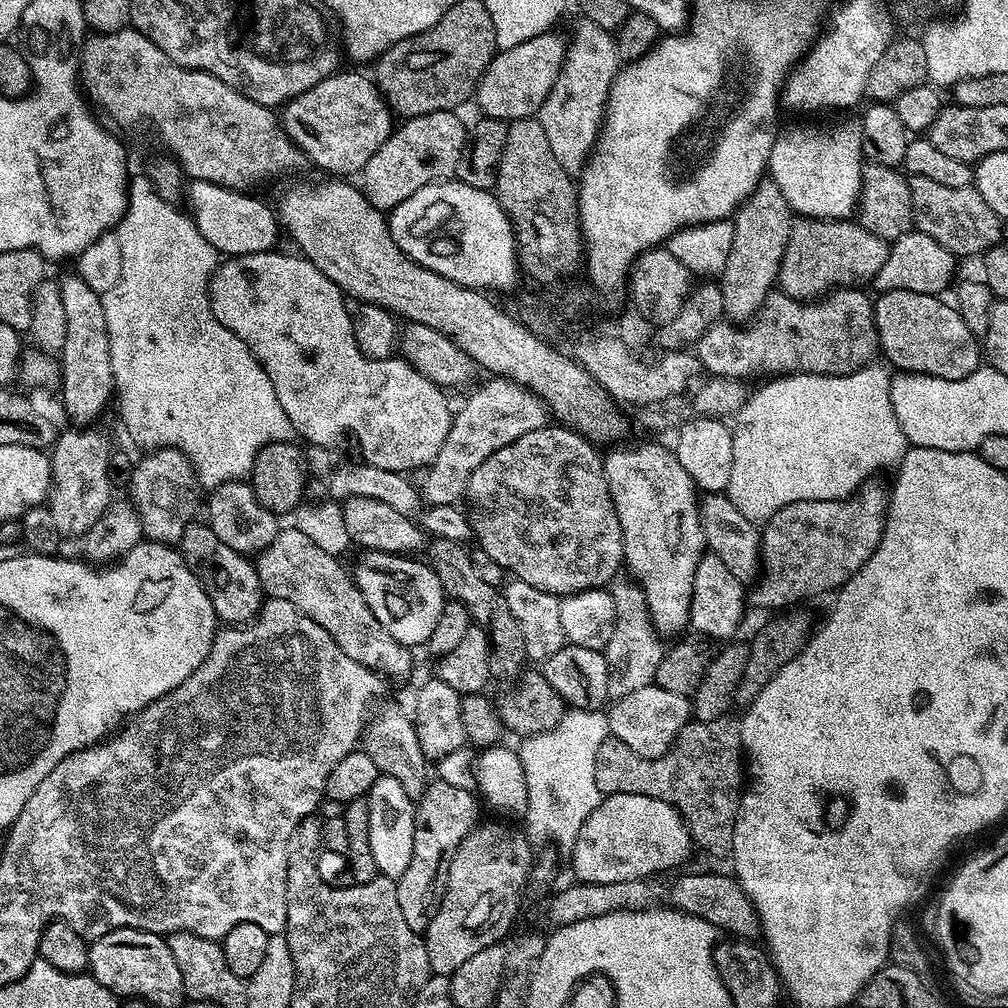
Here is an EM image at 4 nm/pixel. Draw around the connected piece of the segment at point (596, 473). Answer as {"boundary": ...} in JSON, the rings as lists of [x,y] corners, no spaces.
{"boundary":[[[550,424],[545,428],[528,432],[508,446],[496,450],[492,456],[474,470],[465,493],[466,500],[469,500],[472,508],[471,512],[470,510],[468,512],[468,518],[473,529],[473,535],[480,542],[478,544],[479,549],[490,555],[490,558],[494,558],[515,579],[527,582],[530,586],[537,587],[538,590],[545,590],[546,593],[565,596],[584,592],[587,589],[607,587],[619,575],[624,564],[624,535],[622,534],[621,522],[618,521],[617,511],[614,510],[613,500],[610,498],[603,457],[597,451],[599,449],[576,429],[571,429],[562,424],[558,424],[558,426]]]}

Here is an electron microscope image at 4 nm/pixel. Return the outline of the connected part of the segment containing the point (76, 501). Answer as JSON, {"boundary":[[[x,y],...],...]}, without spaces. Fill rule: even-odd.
{"boundary":[[[68,426],[57,435],[50,449],[52,461],[52,490],[48,493],[46,506],[54,514],[54,523],[61,537],[83,537],[84,533],[106,514],[114,499],[112,476],[108,473],[108,460],[113,449],[108,440],[92,426]]]}

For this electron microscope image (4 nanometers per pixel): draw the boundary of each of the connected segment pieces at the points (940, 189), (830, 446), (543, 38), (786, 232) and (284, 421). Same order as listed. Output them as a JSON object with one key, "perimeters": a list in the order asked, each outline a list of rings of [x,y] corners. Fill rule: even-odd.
{"perimeters":[[[[912,176],[908,185],[915,231],[934,238],[936,242],[946,246],[960,258],[972,256],[975,252],[983,254],[994,245],[1001,243],[1000,216],[994,214],[990,206],[986,206],[986,198],[978,194],[976,187],[944,186],[942,182],[934,182],[931,178],[921,176]]],[[[876,367],[859,368],[845,376],[818,372],[784,374],[769,379],[769,384],[749,395],[734,417],[734,466],[730,466],[726,493],[746,518],[766,522],[790,502],[846,500],[869,483],[879,468],[899,465],[910,445],[891,405],[890,376]]],[[[549,30],[538,34],[538,38],[530,38],[530,42],[497,51],[474,93],[475,103],[480,103],[485,117],[511,122],[527,120],[539,113],[558,82],[570,47],[569,41],[565,37],[563,40],[558,33]]],[[[765,178],[736,209],[734,221],[734,242],[718,285],[724,299],[724,316],[732,322],[747,322],[759,313],[777,287],[780,263],[790,242],[794,213],[775,181]]],[[[140,174],[140,176],[131,177],[128,186],[128,208],[114,229],[118,242],[122,242],[122,274],[110,290],[103,292],[100,301],[102,310],[106,310],[106,334],[110,338],[110,362],[114,366],[114,378],[116,379],[115,395],[118,397],[118,404],[120,400],[124,428],[128,431],[129,438],[138,447],[144,448],[140,450],[177,448],[178,451],[184,452],[196,468],[196,476],[199,477],[201,485],[211,490],[231,480],[244,480],[251,473],[256,456],[267,444],[293,439],[294,425],[286,410],[282,408],[282,402],[278,400],[278,394],[274,392],[274,386],[266,370],[256,361],[256,355],[230,329],[222,326],[222,322],[218,322],[218,318],[212,312],[210,277],[221,263],[221,253],[217,252],[214,246],[210,246],[206,238],[202,238],[191,215],[184,213],[183,216],[176,207],[175,203],[163,200],[156,193],[156,188],[147,175]]]]}

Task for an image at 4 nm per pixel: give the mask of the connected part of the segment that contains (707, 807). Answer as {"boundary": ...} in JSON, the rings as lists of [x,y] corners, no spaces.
{"boundary":[[[732,718],[689,723],[676,737],[675,744],[653,760],[634,754],[626,742],[606,739],[598,750],[597,765],[594,766],[594,778],[604,796],[619,792],[646,794],[674,806],[687,820],[693,841],[699,847],[701,844],[710,855],[724,857],[732,851],[742,795],[740,775],[743,777],[745,772],[740,726]]]}

